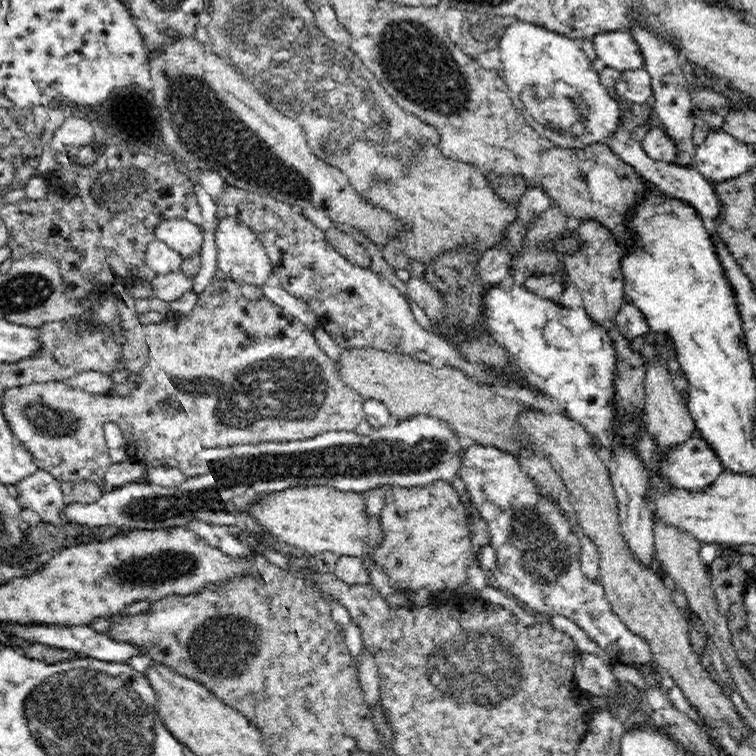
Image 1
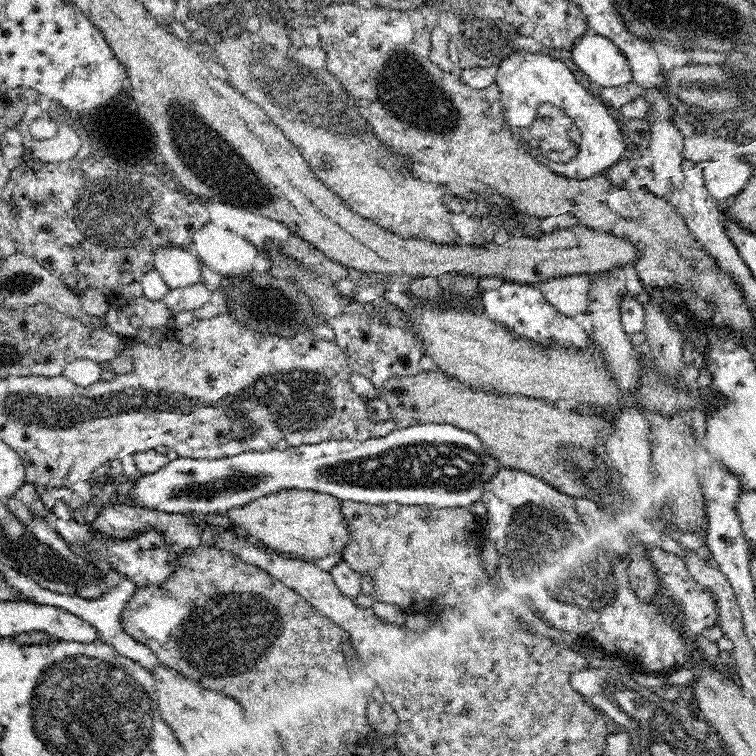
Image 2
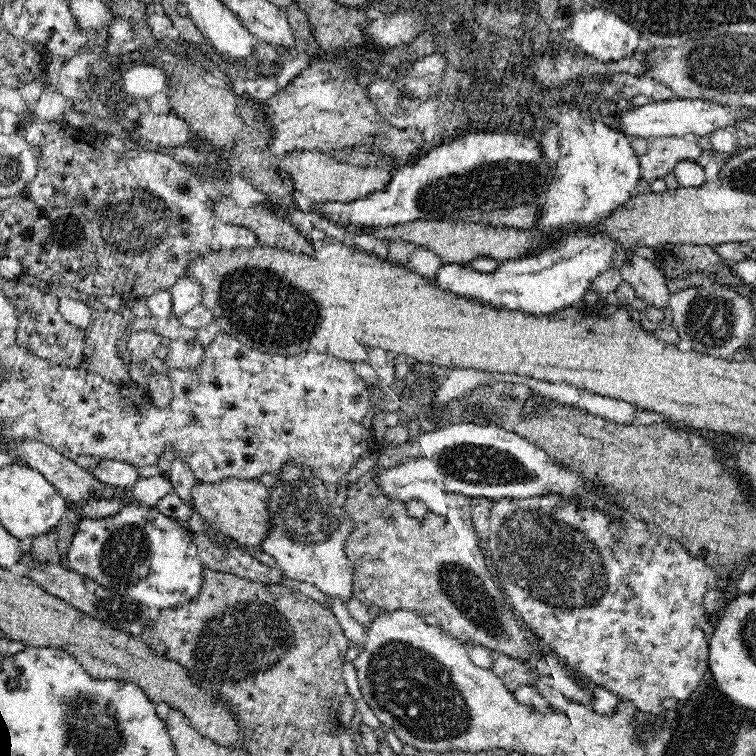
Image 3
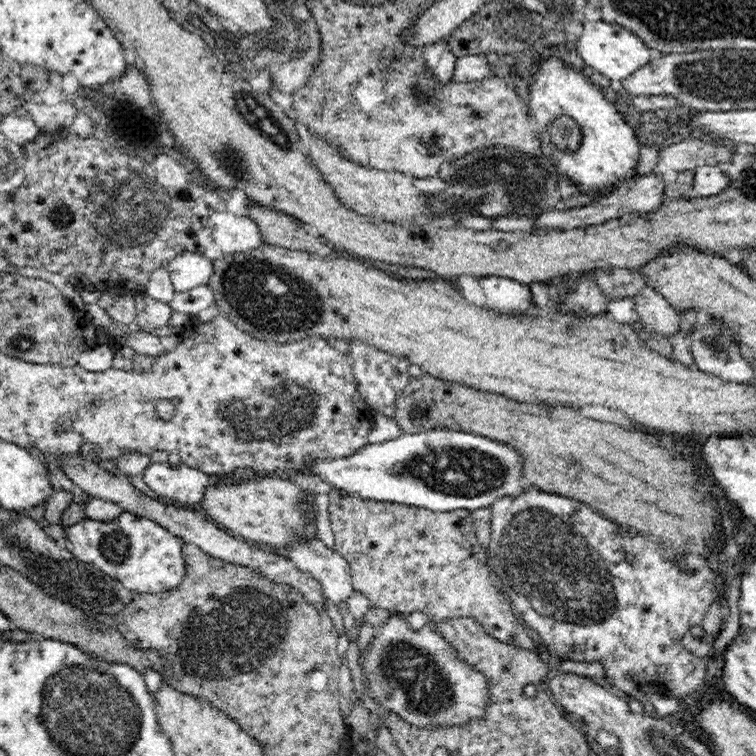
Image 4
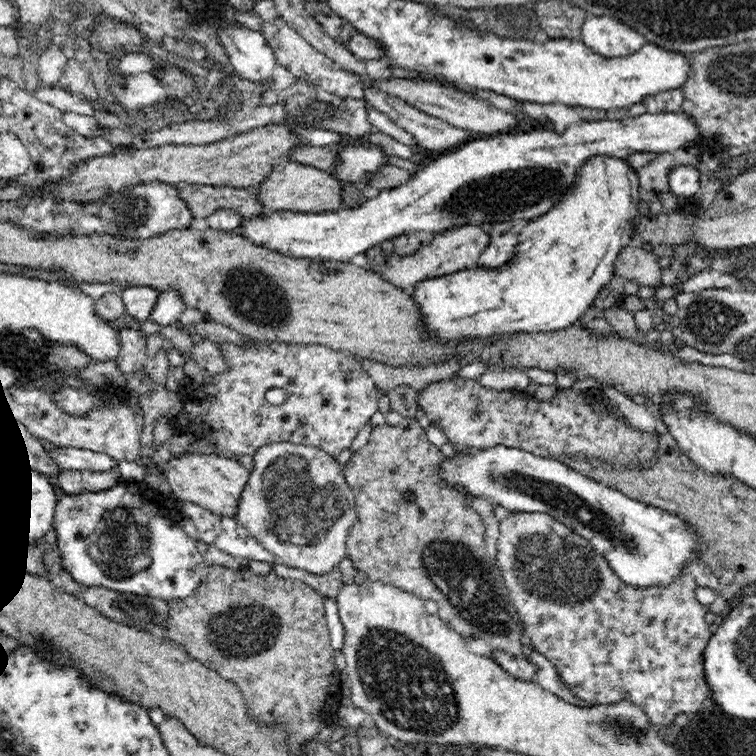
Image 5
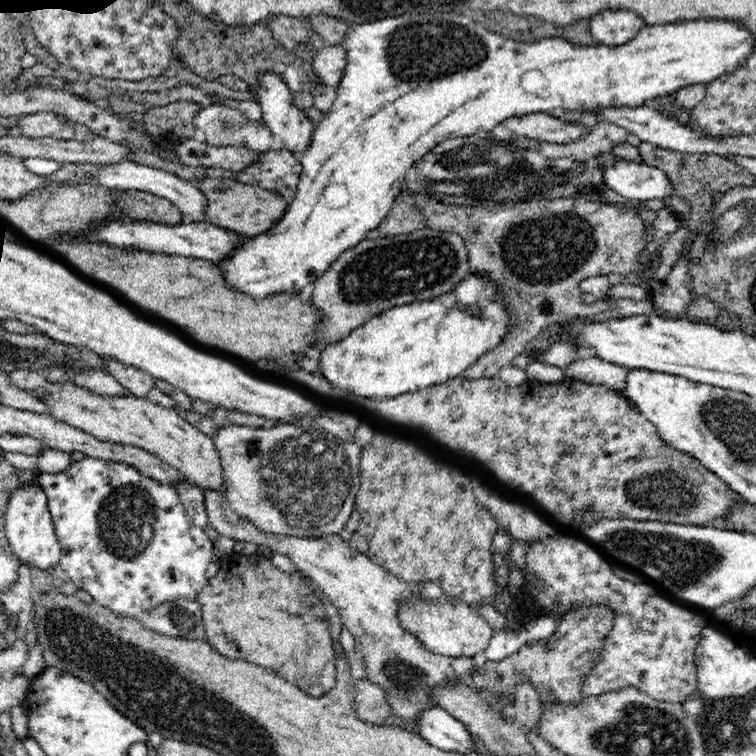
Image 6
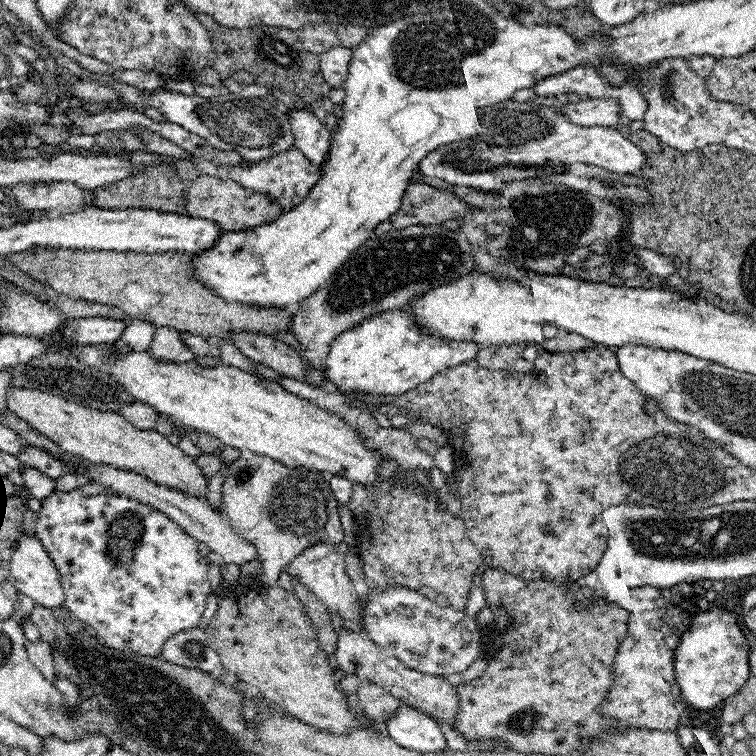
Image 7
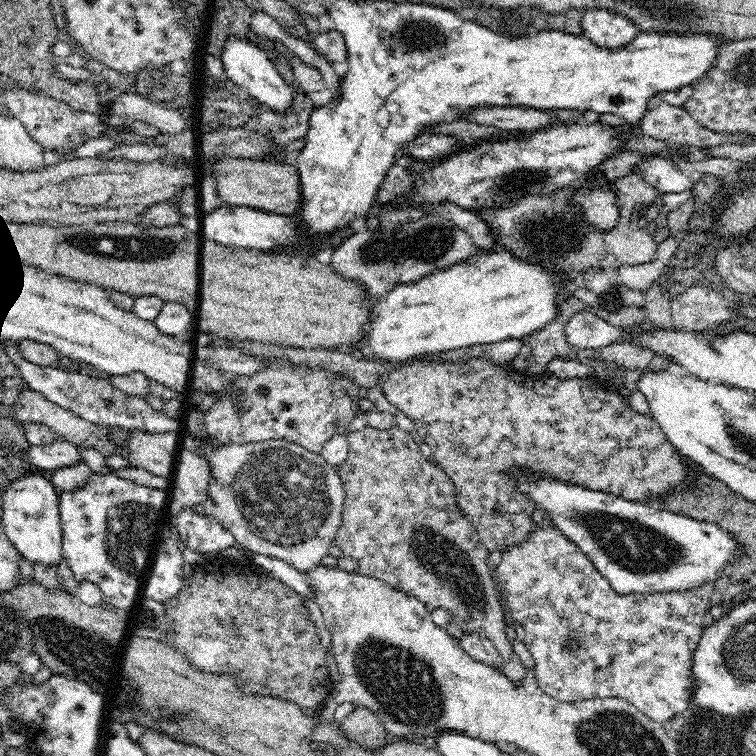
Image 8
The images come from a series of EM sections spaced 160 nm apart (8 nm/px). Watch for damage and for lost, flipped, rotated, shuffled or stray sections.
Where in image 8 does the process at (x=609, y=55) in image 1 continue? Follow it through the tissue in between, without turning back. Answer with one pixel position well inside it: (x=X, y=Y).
(x=612, y=32)

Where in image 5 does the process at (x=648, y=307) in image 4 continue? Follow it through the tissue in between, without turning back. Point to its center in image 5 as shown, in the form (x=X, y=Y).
(x=639, y=265)

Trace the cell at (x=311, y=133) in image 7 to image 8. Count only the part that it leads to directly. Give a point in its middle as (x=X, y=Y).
(x=247, y=64)

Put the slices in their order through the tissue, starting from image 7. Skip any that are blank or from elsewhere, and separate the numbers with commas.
7, 6, 8, 5, 3, 4, 2, 1

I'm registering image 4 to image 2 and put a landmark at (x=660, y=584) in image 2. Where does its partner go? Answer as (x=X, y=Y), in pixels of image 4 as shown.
(x=647, y=591)

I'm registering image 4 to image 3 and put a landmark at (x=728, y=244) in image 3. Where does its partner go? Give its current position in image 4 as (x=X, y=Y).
(x=734, y=255)

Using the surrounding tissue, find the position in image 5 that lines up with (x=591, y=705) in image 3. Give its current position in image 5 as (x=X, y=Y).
(x=597, y=716)

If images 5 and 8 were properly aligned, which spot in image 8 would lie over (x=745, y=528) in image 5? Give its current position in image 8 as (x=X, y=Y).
(x=743, y=528)

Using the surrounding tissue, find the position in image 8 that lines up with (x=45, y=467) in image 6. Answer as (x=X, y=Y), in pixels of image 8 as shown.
(x=47, y=480)

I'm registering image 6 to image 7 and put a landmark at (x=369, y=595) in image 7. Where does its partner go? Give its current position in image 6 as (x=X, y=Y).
(x=370, y=572)

